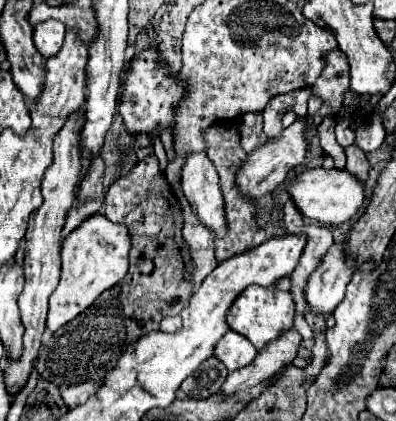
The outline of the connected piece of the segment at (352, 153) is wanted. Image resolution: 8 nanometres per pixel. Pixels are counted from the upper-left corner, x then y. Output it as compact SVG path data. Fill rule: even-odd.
M355 144L345 148L345 156L347 156L347 166L345 170L349 170L353 176L357 178L367 178L369 172L369 162L365 158L365 152L361 152Z

